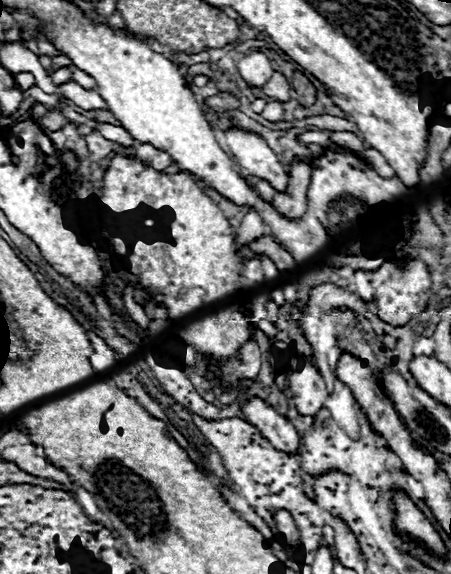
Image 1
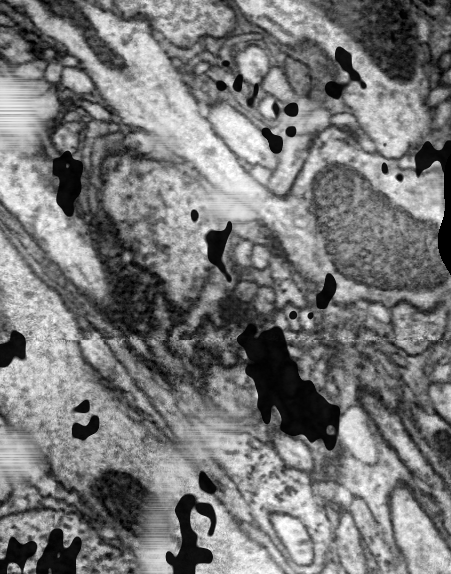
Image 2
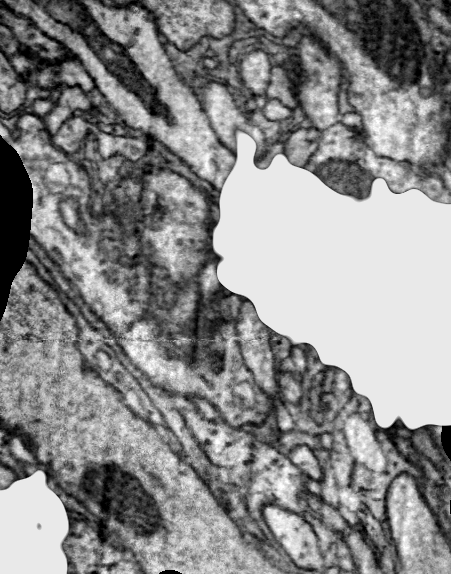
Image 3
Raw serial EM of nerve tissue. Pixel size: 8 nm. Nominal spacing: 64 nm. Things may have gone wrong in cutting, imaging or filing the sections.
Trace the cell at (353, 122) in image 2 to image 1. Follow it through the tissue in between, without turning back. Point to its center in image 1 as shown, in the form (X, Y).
(351, 141)

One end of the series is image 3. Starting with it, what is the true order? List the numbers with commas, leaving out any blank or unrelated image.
3, 2, 1

